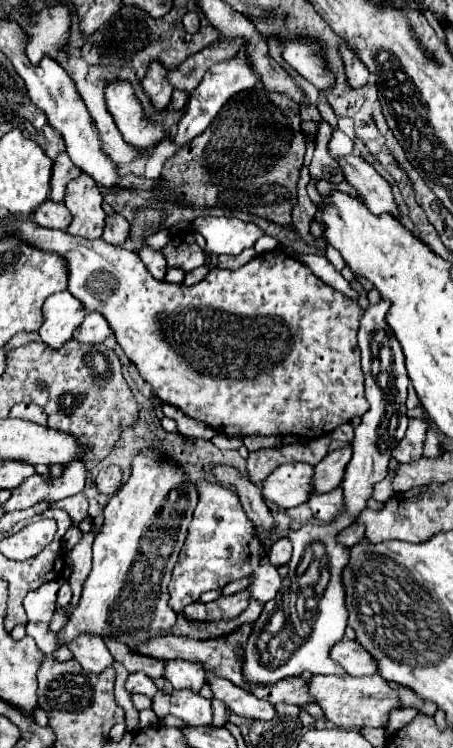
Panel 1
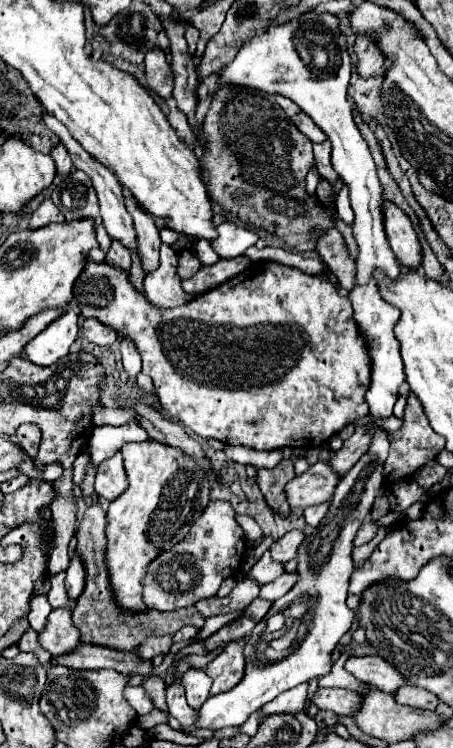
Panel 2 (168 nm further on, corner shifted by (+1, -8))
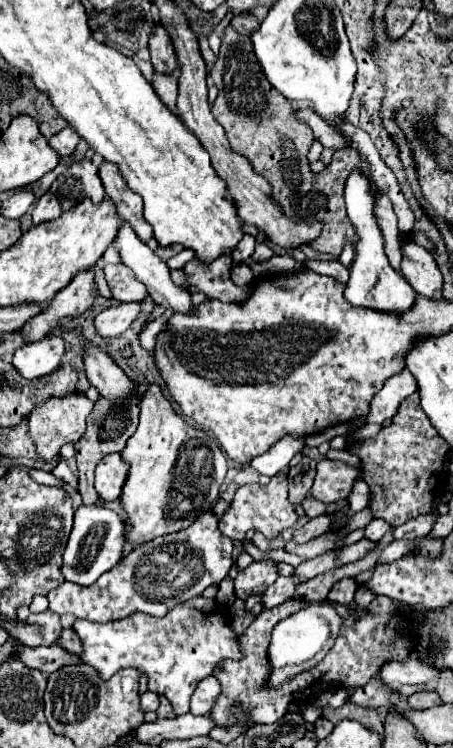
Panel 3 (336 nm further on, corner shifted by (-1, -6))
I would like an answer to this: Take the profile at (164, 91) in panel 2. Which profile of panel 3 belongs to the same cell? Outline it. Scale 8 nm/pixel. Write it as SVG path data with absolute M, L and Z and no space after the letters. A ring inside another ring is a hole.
M157 26L149 40L151 64L159 74L173 74L177 70L177 58L171 46L171 38L163 26Z

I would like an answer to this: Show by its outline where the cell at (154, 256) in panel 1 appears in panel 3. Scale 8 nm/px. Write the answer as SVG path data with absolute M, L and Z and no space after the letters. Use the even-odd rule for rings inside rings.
M103 162L103 166L99 168L99 176L103 180L103 186L105 186L105 192L107 196L115 202L117 206L117 214L121 218L125 218L135 234L143 240L143 242L149 242L153 238L151 234L151 224L143 218L143 200L139 198L139 194L135 194L127 182L119 176L119 170L115 164L109 164L109 162Z

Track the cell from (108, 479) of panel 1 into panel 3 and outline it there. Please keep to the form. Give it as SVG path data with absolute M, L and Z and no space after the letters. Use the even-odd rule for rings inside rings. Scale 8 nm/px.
M107 454L95 468L95 490L103 500L115 500L121 494L125 478L127 478L127 464L121 460L121 454Z

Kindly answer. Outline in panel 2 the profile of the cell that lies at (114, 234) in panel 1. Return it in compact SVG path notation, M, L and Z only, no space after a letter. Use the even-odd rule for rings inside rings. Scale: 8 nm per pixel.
M117 242L111 244L111 248L109 248L107 256L105 256L105 262L119 268L119 270L125 270L125 272L129 272L129 268L131 268L129 252L125 252L125 248L121 248L121 244L117 244Z

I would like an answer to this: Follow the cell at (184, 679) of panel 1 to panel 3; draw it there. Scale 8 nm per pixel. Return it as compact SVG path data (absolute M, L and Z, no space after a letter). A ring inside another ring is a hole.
M213 676L205 678L203 682L199 682L199 686L195 688L195 692L191 696L191 714L193 716L209 714L219 692L221 692L221 686Z

